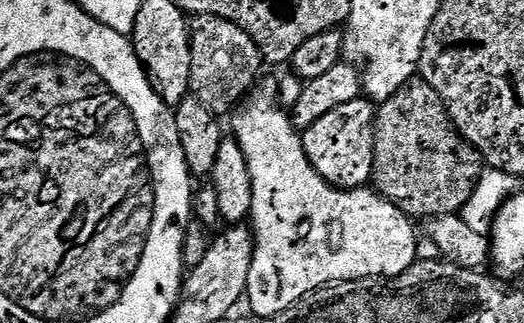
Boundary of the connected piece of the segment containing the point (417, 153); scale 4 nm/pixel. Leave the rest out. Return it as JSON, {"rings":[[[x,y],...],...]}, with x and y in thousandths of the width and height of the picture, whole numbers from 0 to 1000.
{"rings":[[[794,238],[782,245],[742,313],[721,322],[716,347],[716,495],[708,567],[714,588],[744,628],[763,641],[786,681],[821,684],[844,666],[874,666],[903,610],[906,563],[922,539],[926,508],[905,455],[876,418],[853,347],[853,328],[819,260]]]}

